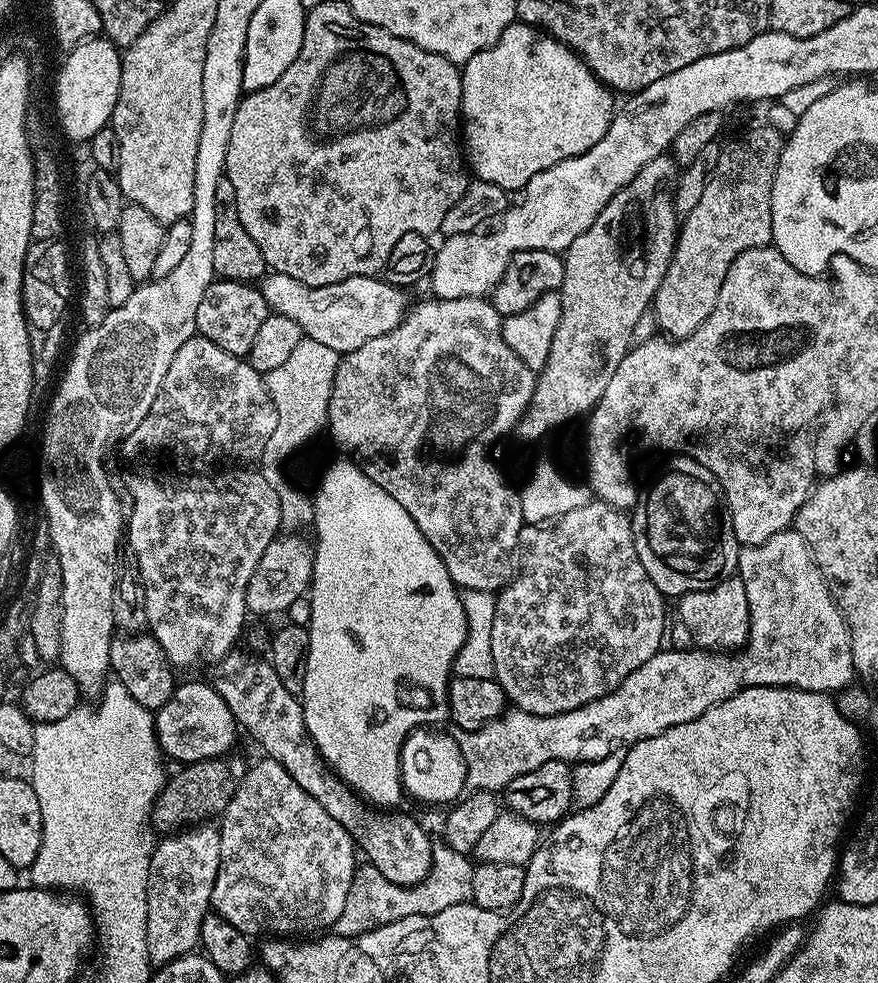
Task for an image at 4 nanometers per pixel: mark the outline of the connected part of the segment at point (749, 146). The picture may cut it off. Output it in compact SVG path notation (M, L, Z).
M767 126L752 128L741 134L737 140L726 143L720 149L720 157L714 166L708 185L698 201L698 206L683 217L676 238L676 253L672 256L666 270L666 278L656 291L654 315L657 329L673 341L685 340L714 310L718 302L718 290L726 278L726 270L742 254L751 248L766 248L772 244L772 183L776 167L781 163L780 155L784 151L786 140L778 130Z

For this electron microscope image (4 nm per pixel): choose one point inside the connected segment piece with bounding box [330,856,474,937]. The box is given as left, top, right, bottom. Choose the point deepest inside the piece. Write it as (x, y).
(373, 900)

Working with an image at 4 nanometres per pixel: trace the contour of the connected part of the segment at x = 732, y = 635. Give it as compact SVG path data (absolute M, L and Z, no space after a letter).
M730 575L717 584L709 584L706 590L694 590L679 597L678 604L680 604L679 623L684 624L686 630L690 630L692 643L697 649L724 654L729 650L743 648L748 641L750 610L746 598L746 586L742 586L739 575Z

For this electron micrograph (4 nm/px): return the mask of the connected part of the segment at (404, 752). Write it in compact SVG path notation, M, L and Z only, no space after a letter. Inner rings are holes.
M422 727L408 734L400 748L401 787L420 802L448 806L465 793L465 762L455 737L438 732Z

